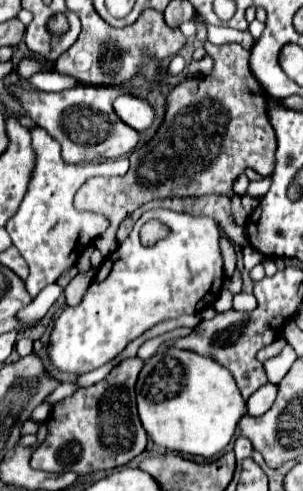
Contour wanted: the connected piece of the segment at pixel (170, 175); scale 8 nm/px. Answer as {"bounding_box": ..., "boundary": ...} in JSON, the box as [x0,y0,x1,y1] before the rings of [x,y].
{"bounding_box":[76,41,276,257],"boundary":[[[210,41],[204,43],[206,53],[214,59],[214,69],[204,79],[184,79],[178,83],[166,97],[164,105],[164,121],[158,127],[156,135],[142,147],[130,153],[130,171],[124,177],[92,177],[88,179],[80,191],[76,193],[76,207],[88,209],[88,211],[100,211],[110,219],[110,227],[94,241],[96,249],[106,257],[110,255],[118,243],[116,243],[116,231],[118,225],[138,207],[144,203],[150,203],[154,199],[164,197],[200,197],[200,195],[212,195],[212,193],[224,193],[232,199],[232,217],[236,225],[244,225],[248,219],[248,213],[244,211],[242,203],[232,191],[234,179],[244,173],[244,169],[254,169],[260,175],[270,175],[274,167],[274,153],[276,153],[276,133],[272,131],[272,125],[268,121],[268,115],[264,111],[266,105],[266,93],[260,87],[260,83],[254,79],[248,59],[250,51],[246,51],[238,43],[230,45],[212,45]]]}

